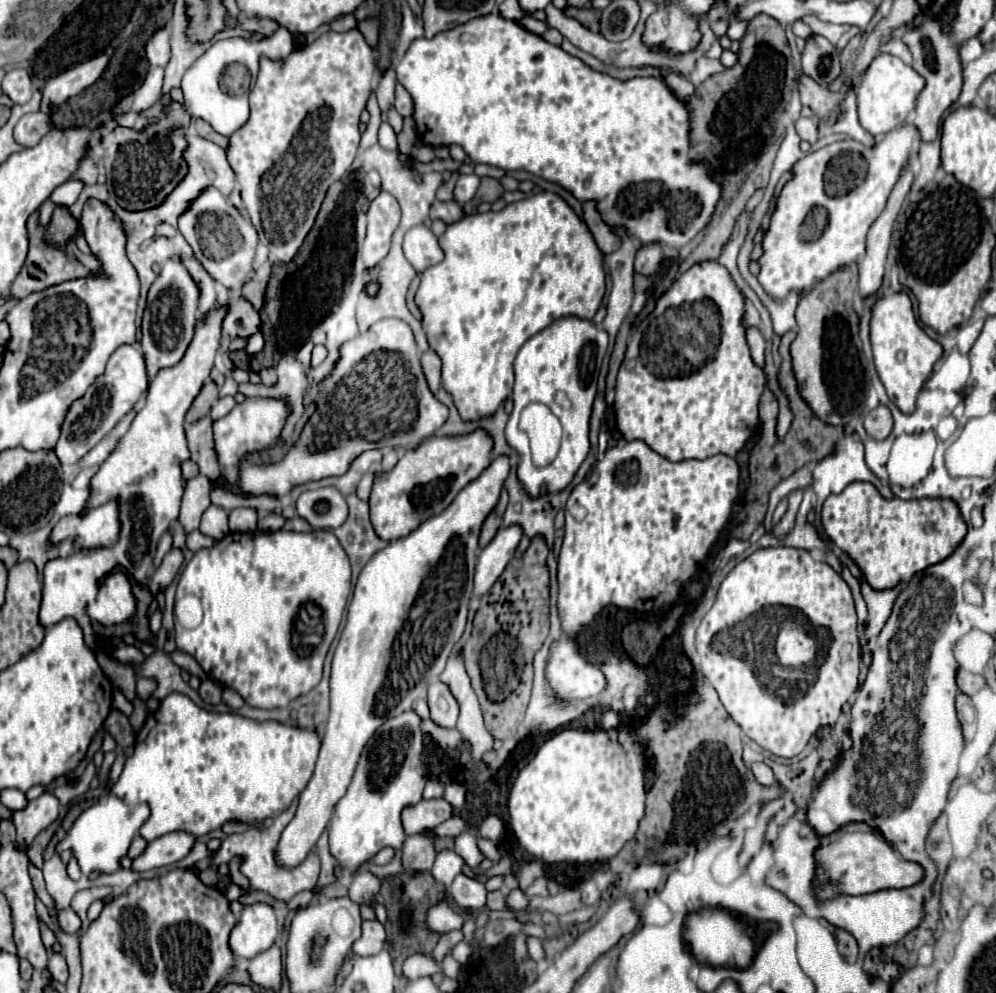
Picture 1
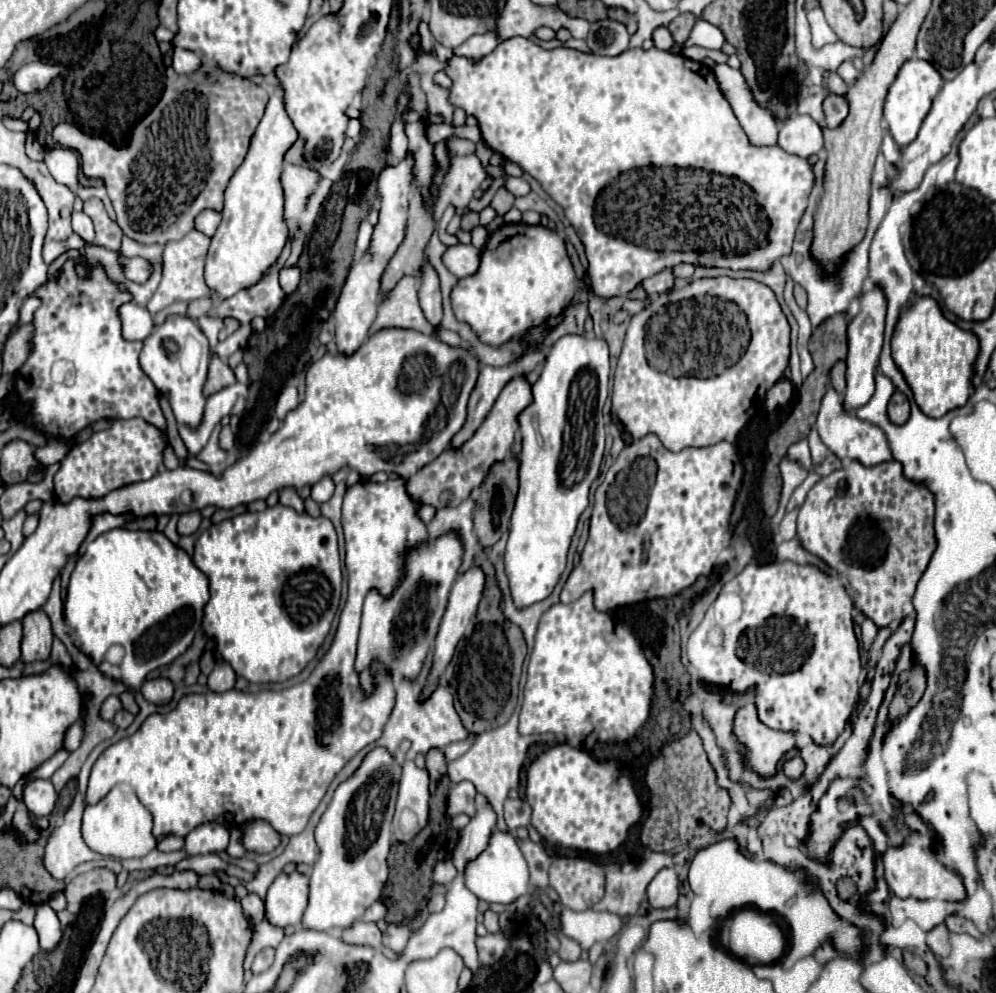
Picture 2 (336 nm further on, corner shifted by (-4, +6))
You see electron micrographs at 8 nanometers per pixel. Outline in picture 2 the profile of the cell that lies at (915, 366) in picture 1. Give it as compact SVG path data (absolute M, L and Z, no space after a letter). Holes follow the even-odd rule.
M928 296L918 298L900 314L892 340L894 360L910 384L916 404L924 414L934 418L940 418L954 408L962 408L968 402L972 390L972 362L976 362L978 352L980 342L976 342L976 334L962 330L944 318L938 302Z

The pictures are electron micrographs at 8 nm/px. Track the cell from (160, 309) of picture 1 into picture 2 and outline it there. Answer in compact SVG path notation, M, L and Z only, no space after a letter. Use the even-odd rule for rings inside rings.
M170 316L162 326L156 326L152 334L144 340L144 348L140 354L140 366L144 374L148 374L158 392L168 398L168 404L174 410L178 424L186 424L192 428L202 422L206 404L202 386L208 376L208 364L210 364L208 340L198 328L196 320L186 316Z

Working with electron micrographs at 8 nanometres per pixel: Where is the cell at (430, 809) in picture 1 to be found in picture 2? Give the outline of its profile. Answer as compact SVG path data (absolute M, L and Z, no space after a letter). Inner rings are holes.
M458 782L452 786L450 796L448 796L448 814L456 816L460 812L474 816L474 798L476 798L476 788L472 782Z

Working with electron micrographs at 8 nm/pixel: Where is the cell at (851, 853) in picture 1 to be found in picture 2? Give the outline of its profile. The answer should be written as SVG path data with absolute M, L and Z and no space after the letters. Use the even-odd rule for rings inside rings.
M918 833L907 835L904 846L894 848L890 846L884 856L884 876L888 882L888 888L894 896L898 898L938 898L938 900L948 900L948 902L962 902L966 898L966 888L960 880L958 874L950 872L944 864L940 864L933 854L933 845L930 853L932 841L926 837L923 839Z

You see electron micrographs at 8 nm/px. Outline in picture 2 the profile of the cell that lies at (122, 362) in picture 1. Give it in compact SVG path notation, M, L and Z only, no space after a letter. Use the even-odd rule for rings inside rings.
M124 302L118 310L122 322L122 334L126 340L144 340L152 332L152 316L146 308L138 306L136 302Z

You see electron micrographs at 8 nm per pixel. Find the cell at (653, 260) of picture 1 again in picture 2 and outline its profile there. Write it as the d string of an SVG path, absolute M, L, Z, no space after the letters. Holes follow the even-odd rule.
M662 270L662 272L646 278L642 282L642 286L644 286L644 290L646 290L646 294L650 298L652 296L658 296L662 292L668 292L674 286L674 274L672 274L672 270Z

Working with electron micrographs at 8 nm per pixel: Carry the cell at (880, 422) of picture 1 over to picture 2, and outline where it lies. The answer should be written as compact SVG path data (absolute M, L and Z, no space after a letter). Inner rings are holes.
M894 392L890 404L888 404L888 418L894 422L894 424L904 424L910 416L910 402L904 394L900 392Z

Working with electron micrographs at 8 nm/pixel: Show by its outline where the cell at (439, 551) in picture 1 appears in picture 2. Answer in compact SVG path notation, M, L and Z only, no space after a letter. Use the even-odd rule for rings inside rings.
M446 534L436 538L434 542L426 542L416 546L406 556L404 566L404 582L390 596L384 598L376 590L366 596L362 628L358 640L358 658L356 670L360 672L360 680L366 692L372 690L370 682L370 662L380 660L392 674L400 674L406 678L414 678L428 652L434 648L434 638L438 632L438 624L446 610L450 588L456 580L458 568L462 560L462 542L456 534Z

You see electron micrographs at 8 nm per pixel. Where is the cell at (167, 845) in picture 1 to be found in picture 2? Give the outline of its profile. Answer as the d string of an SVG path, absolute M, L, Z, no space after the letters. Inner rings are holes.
M208 822L198 826L186 836L184 850L188 854L208 854L208 852L224 852L230 842L230 830L216 822Z

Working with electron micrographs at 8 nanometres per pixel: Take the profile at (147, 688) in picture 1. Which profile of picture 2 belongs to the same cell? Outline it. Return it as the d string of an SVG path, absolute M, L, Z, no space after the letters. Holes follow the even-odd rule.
M108 696L108 698L104 700L104 704L100 706L100 716L102 716L104 720L112 720L114 714L116 714L120 708L122 708L122 704L120 704L118 696Z

